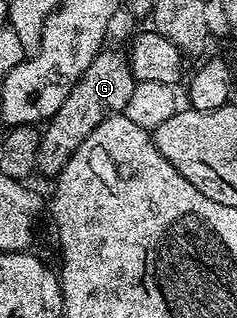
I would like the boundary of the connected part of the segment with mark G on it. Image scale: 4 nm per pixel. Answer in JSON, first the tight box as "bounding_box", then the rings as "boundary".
{"bounding_box":[36,49,138,177],"boundary":[[[101,49],[94,61],[90,61],[90,69],[86,69],[74,89],[70,89],[70,97],[62,101],[62,109],[58,109],[58,113],[47,120],[45,127],[48,128],[43,128],[36,165],[41,172],[44,170],[51,177],[59,176],[78,145],[82,145],[82,141],[86,141],[86,137],[90,137],[90,133],[94,133],[94,129],[106,121],[106,117],[127,112],[130,97],[134,97],[138,81],[132,76],[129,56],[125,52],[123,55],[120,51],[108,50]]]}

